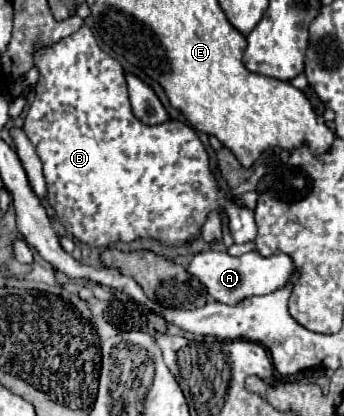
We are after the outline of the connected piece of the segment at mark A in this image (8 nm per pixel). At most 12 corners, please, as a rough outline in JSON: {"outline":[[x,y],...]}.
{"outline":[[201,252],[189,264],[211,298],[237,304],[283,288],[287,254]]}

